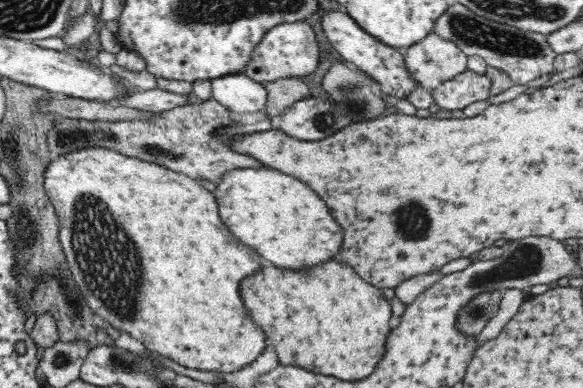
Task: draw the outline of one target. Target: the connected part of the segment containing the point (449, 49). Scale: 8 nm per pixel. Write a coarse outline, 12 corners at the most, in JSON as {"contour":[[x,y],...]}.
{"contour":[[434,30],[403,51],[430,91],[468,68],[468,55]]}

